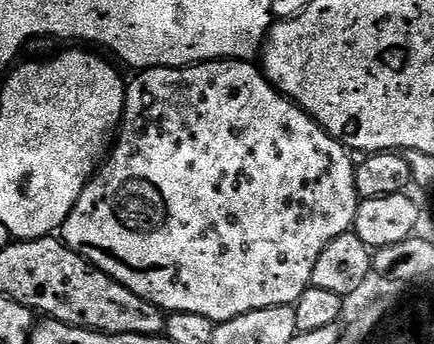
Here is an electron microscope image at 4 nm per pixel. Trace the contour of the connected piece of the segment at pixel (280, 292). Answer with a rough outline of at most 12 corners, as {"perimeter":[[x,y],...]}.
{"perimeter":[[251,60],[153,66],[61,241],[164,312],[294,306],[356,163]]}

